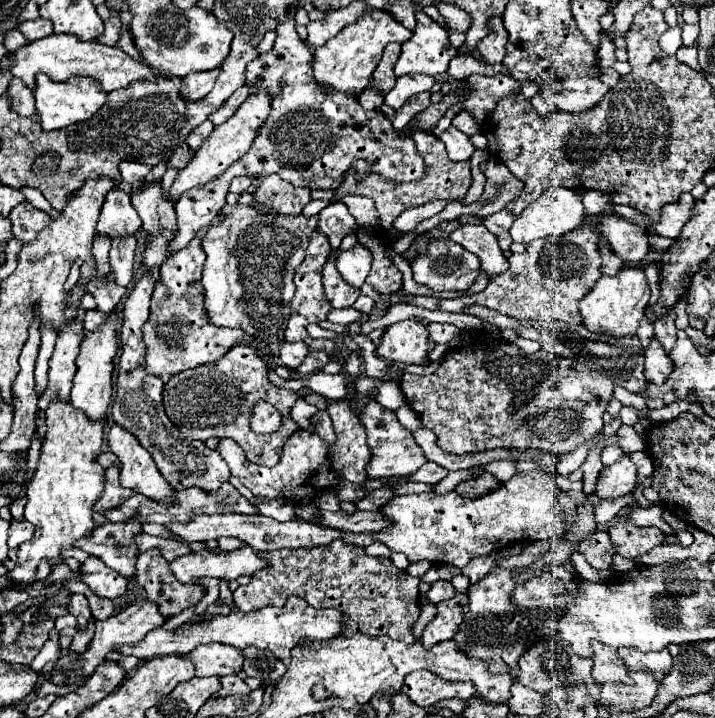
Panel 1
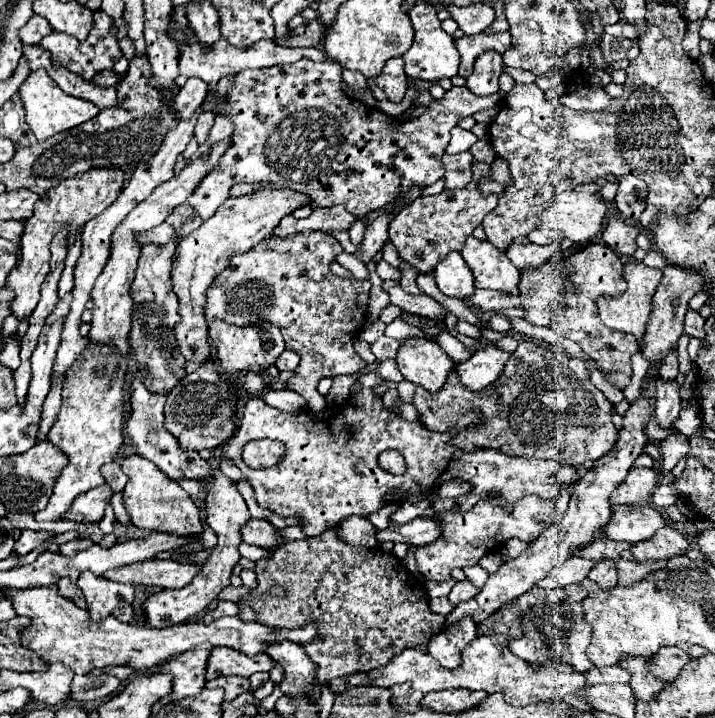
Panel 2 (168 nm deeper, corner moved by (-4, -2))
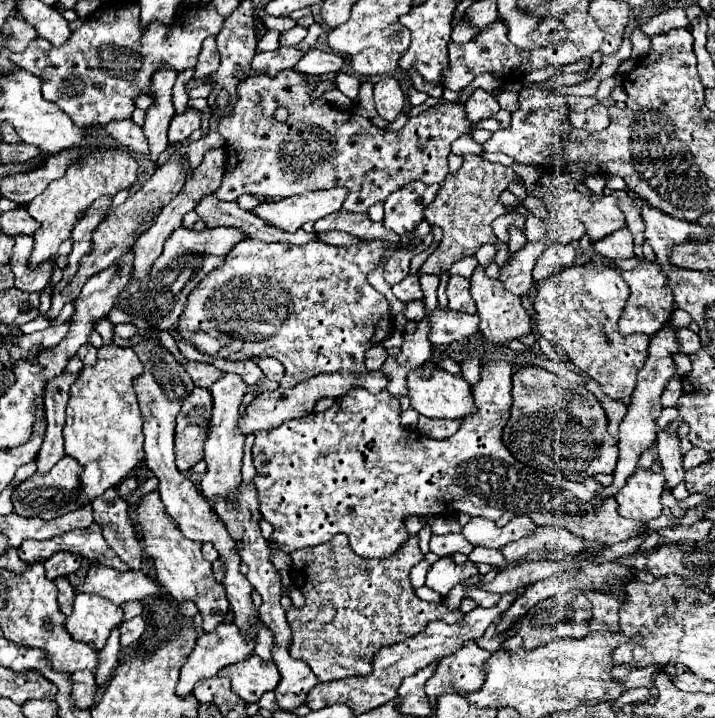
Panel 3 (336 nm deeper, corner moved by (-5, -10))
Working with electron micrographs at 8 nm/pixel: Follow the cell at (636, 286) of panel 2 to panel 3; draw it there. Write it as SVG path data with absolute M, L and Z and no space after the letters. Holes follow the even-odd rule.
M642 260L634 270L630 272L622 272L624 282L630 288L630 296L626 300L622 318L620 318L620 332L622 334L646 334L652 336L656 334L672 316L672 310L676 308L674 304L674 296L672 290L668 288L668 278L662 272L658 262L650 262L650 260Z

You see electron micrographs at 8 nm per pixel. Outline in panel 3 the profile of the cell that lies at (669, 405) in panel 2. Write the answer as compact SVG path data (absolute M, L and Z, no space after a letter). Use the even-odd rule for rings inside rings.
M658 432L658 442L656 442L656 454L660 458L662 474L666 478L664 490L672 492L674 486L684 482L684 468L682 468L682 454L680 454L680 440L676 434L666 434Z

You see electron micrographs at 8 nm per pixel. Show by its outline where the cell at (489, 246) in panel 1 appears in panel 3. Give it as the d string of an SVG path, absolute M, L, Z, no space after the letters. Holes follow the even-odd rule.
M476 268L472 278L472 298L476 302L476 310L478 310L478 316L480 316L480 334L484 338L484 342L488 344L488 348L504 348L510 340L520 340L522 336L530 334L530 318L528 314L524 312L522 304L520 304L520 298L506 292L506 288L502 288L502 282L500 280L490 280L486 278L484 270L482 268Z

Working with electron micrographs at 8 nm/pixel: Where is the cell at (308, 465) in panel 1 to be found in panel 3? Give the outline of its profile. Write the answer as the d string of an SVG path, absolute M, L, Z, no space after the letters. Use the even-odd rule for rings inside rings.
M492 362L486 364L482 368L482 378L478 384L472 386L472 396L474 396L474 404L478 408L478 412L474 416L470 416L470 420L462 420L462 426L458 428L458 432L450 438L444 440L434 440L434 438L426 438L420 432L410 432L406 428L402 428L400 424L400 404L396 398L392 398L388 392L380 392L378 396L370 394L370 392L362 392L360 388L354 392L348 392L346 396L342 396L342 400L336 400L332 404L330 410L326 410L324 414L310 414L302 420L288 420L286 424L282 424L282 428L276 428L274 432L256 432L256 442L252 448L252 456L254 456L254 466L256 466L256 490L258 490L258 500L260 500L260 512L264 516L264 520L268 520L274 526L274 532L270 536L270 542L274 542L282 552L290 554L294 550L300 548L308 548L308 546L316 546L322 542L328 542L332 536L336 534L346 534L350 536L350 548L362 556L362 558L388 558L392 554L396 554L400 550L400 546L404 544L404 540L408 538L408 534L404 532L404 520L408 516L438 516L438 514L450 514L452 512L462 512L468 516L482 516L492 520L496 526L506 526L514 516L528 516L532 518L534 524L562 524L566 526L570 532L574 532L576 536L582 536L590 542L602 542L602 544L616 544L622 540L628 540L632 536L640 534L642 524L634 524L634 520L626 520L618 514L618 502L614 496L604 496L600 502L596 502L596 496L602 492L602 484L596 482L594 478L586 480L584 484L576 484L576 482L568 482L568 480L558 480L550 474L542 474L536 472L528 466L524 466L522 462L518 462L510 450L504 446L502 442L502 430L504 424L508 422L510 416L510 406L512 406L512 368L506 362Z

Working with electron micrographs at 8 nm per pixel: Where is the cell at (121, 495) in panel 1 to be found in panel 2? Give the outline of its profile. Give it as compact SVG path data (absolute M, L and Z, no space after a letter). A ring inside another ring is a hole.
M105 482L93 490L77 496L77 500L73 500L69 512L65 512L65 518L85 522L85 524L97 524L103 518L105 508L111 502L111 496L113 496L113 490Z

